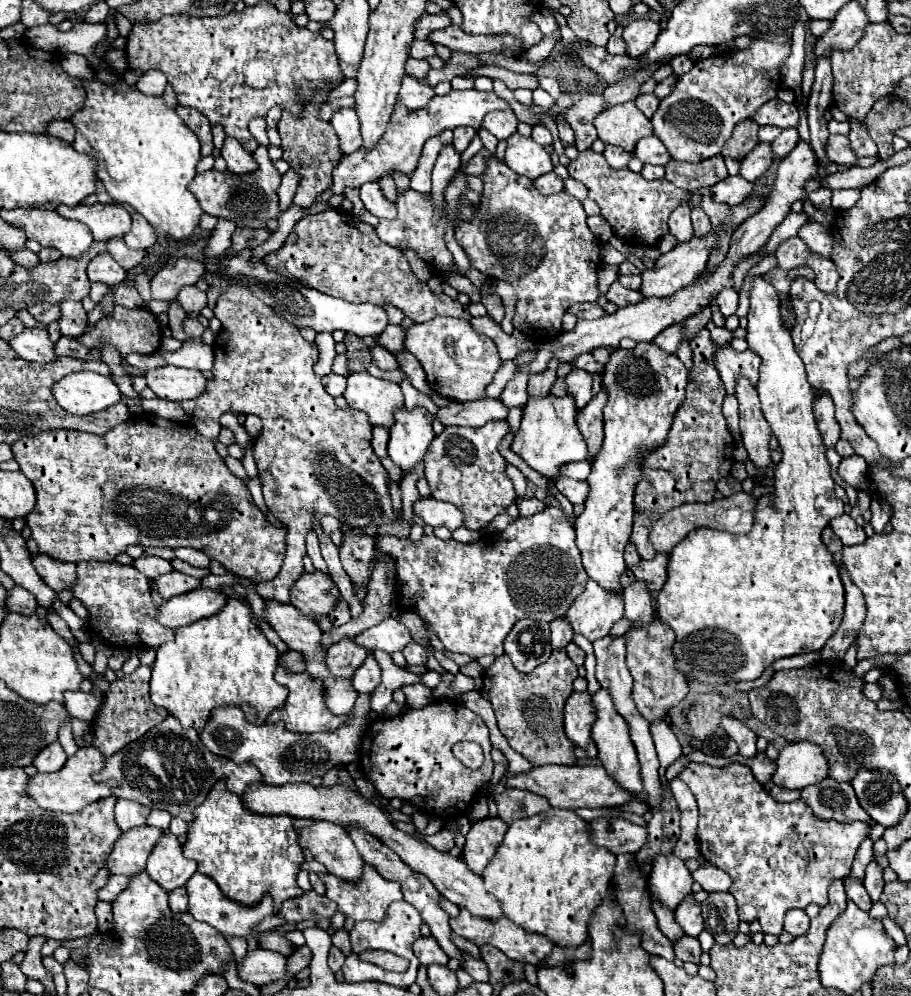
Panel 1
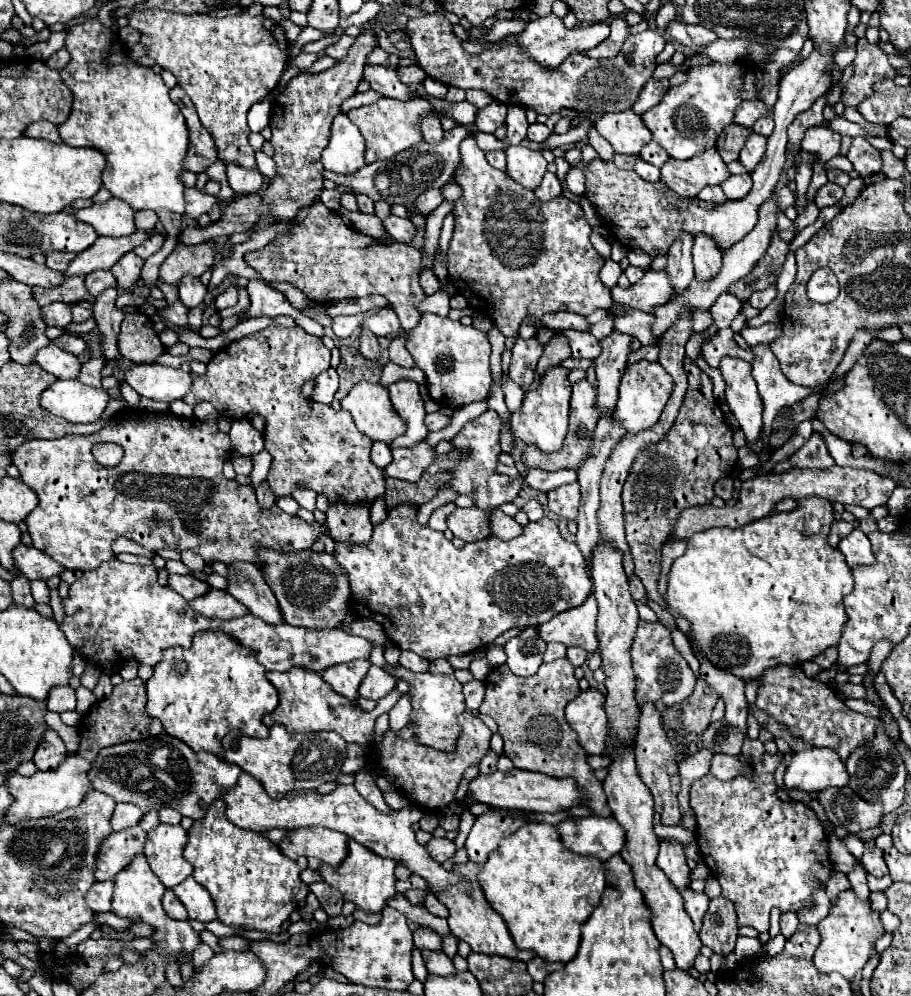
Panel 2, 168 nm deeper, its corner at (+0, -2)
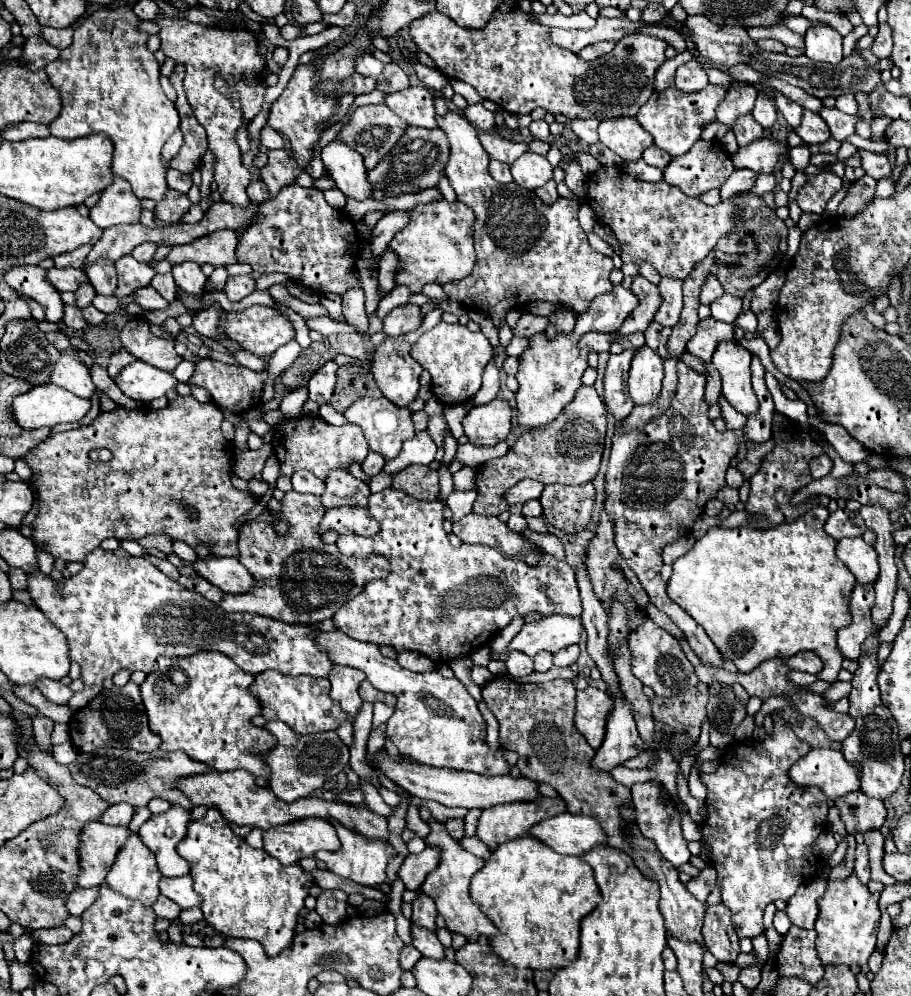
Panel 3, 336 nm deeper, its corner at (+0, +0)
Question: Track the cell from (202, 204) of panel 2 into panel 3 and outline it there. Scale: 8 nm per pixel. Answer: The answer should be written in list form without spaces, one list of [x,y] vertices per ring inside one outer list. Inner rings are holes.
[[[168,190],[168,198],[164,200],[164,204],[156,204],[154,216],[162,224],[174,224],[174,222],[182,220],[182,216],[188,212],[190,206],[192,206],[192,202],[188,200],[186,194],[180,194],[176,190]]]

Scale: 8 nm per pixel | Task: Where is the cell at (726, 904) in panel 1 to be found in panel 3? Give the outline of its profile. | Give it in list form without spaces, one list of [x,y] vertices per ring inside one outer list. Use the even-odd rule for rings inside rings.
[[[714,904],[706,908],[702,938],[706,948],[720,960],[720,962],[734,962],[740,954],[738,936],[734,932],[730,912],[724,904]]]

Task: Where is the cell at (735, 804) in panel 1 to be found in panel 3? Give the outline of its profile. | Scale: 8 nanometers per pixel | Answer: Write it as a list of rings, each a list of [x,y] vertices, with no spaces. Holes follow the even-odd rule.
[[[776,716],[774,732],[770,736],[766,736],[762,742],[734,742],[732,746],[728,746],[724,758],[720,760],[720,768],[714,774],[700,776],[704,786],[708,788],[708,816],[702,824],[702,840],[710,848],[710,866],[714,866],[718,872],[722,902],[730,908],[732,924],[740,938],[754,938],[762,934],[764,908],[776,900],[788,902],[800,888],[800,884],[804,884],[804,880],[812,880],[818,876],[818,856],[814,856],[812,844],[818,834],[825,830],[829,811],[826,806],[828,798],[818,788],[802,788],[792,784],[792,780],[788,778],[788,768],[808,750],[810,746],[798,740],[792,728]]]

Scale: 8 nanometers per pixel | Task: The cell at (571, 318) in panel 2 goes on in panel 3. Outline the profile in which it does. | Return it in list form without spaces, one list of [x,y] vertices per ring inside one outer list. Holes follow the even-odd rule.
[[[522,314],[522,318],[518,320],[514,334],[516,336],[534,336],[546,330],[546,326],[550,324],[550,320],[546,316],[536,316],[536,314]]]

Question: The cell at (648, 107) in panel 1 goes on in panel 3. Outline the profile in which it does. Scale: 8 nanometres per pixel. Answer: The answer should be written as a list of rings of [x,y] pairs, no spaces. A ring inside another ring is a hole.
[[[686,50],[684,54],[678,54],[678,56],[672,58],[672,60],[666,60],[666,62],[658,68],[658,72],[656,72],[656,76],[654,76],[654,92],[658,94],[658,92],[664,92],[666,88],[674,86],[674,72],[676,72],[676,68],[682,66],[682,64],[686,64],[688,60],[692,60],[692,54],[690,54],[688,50]]]

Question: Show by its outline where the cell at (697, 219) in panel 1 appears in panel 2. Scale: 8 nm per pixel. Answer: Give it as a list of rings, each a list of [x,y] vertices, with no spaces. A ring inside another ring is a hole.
[[[698,234],[694,238],[694,272],[696,278],[704,280],[704,278],[712,278],[712,274],[716,274],[716,270],[720,270],[720,262],[722,262],[722,254],[716,248],[716,244],[712,242],[710,236],[706,234]]]

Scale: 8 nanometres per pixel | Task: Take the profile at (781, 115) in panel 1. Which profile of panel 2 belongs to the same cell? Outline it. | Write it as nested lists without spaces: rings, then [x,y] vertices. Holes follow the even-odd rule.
[[[748,100],[748,102],[742,102],[738,108],[736,108],[736,118],[734,122],[744,126],[744,128],[752,128],[752,124],[762,116],[766,114],[766,106],[760,102],[760,100]]]

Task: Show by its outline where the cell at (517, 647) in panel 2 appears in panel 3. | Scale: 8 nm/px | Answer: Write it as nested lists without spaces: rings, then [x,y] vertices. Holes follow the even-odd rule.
[[[510,652],[512,656],[508,656],[506,660],[506,668],[508,674],[518,678],[518,676],[526,676],[530,672],[534,672],[534,658],[524,654],[524,652]]]

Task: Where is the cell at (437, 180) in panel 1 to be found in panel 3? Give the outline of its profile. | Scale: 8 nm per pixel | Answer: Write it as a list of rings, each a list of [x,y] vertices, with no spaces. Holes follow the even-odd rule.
[[[410,86],[402,92],[386,94],[384,104],[404,118],[410,126],[422,128],[436,128],[436,110],[434,110],[434,96],[424,86]]]

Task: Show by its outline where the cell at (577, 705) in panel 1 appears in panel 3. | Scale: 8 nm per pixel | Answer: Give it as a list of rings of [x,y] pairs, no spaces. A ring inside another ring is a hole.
[[[588,686],[586,690],[578,690],[574,724],[594,750],[598,750],[604,740],[608,708],[612,708],[612,698],[606,692],[592,686]]]

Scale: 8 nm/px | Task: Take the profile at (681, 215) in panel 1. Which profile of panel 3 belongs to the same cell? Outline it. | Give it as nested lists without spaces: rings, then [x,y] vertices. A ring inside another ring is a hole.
[[[662,278],[658,284],[658,290],[662,294],[662,304],[654,316],[656,322],[674,326],[682,312],[682,282],[678,278]]]

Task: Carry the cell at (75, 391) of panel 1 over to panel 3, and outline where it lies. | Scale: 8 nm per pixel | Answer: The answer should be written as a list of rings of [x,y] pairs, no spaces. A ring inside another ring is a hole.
[[[52,382],[46,388],[32,388],[16,396],[14,416],[22,428],[34,430],[42,426],[56,426],[60,422],[78,422],[92,408],[92,400],[80,398]]]

